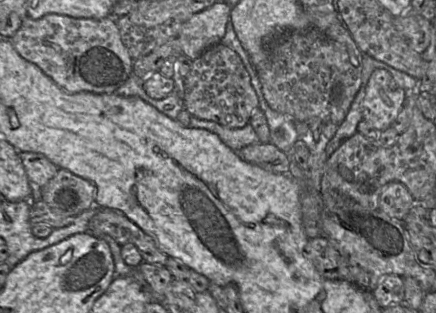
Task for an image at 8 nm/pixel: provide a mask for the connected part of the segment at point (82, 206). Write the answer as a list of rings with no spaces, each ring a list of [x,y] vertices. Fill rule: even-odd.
[[[59,168],[56,175],[41,188],[41,199],[63,215],[77,216],[95,207],[95,187],[88,180]]]

